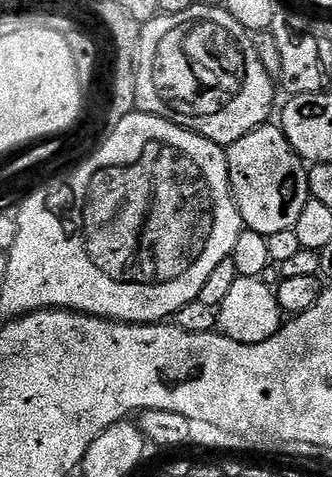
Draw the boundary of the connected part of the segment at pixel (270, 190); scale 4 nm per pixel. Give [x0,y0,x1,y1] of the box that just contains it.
[227,124,311,236]

